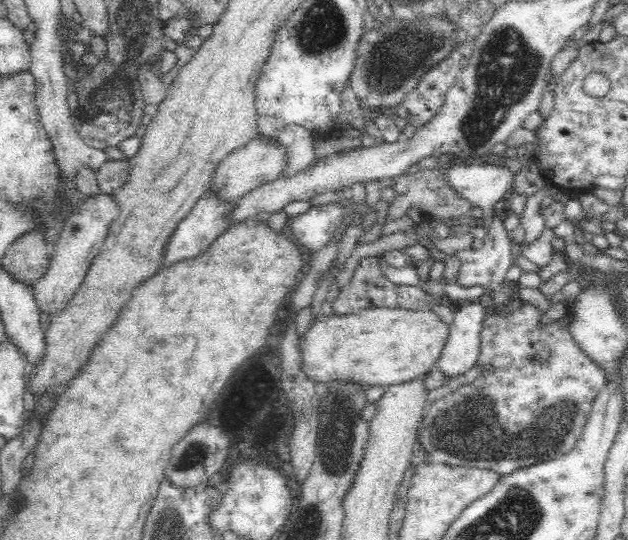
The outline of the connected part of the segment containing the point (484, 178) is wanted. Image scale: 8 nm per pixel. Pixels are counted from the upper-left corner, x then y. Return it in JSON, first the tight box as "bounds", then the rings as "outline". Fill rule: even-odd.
{"bounds":[447,165,517,234],"outline":[[[453,165],[447,170],[447,180],[451,188],[456,189],[473,207],[483,210],[480,234],[488,234],[493,222],[493,206],[503,199],[514,188],[517,166],[484,165]]]}

